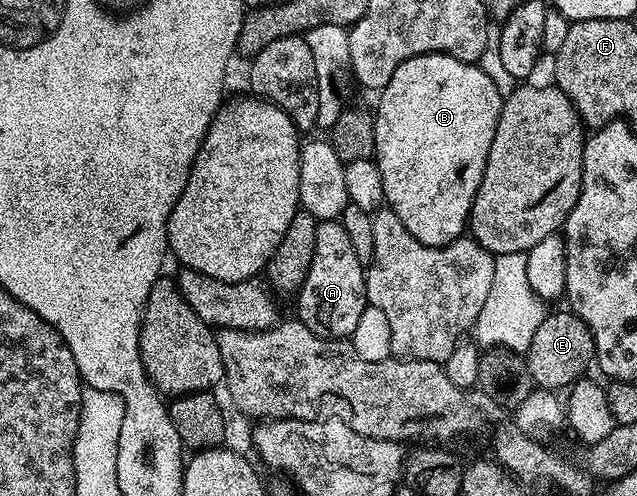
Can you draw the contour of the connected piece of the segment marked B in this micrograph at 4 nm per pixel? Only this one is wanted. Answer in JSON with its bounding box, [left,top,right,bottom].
[374,52,504,248]

